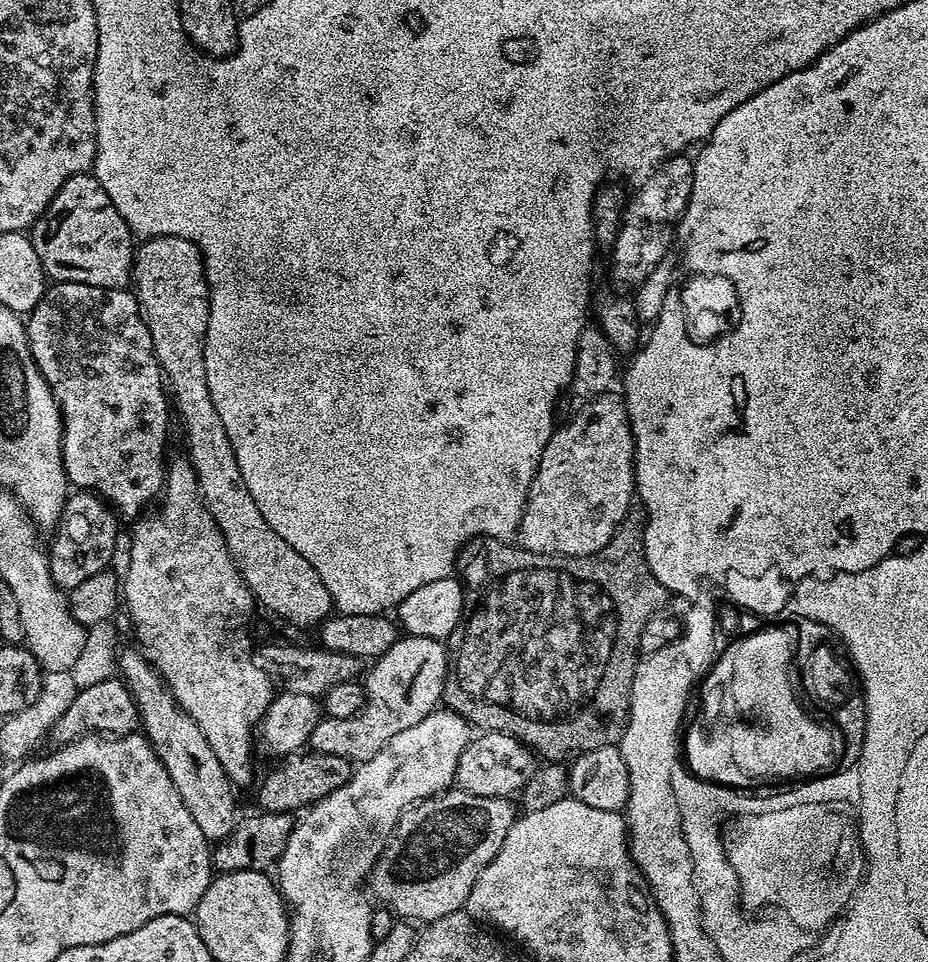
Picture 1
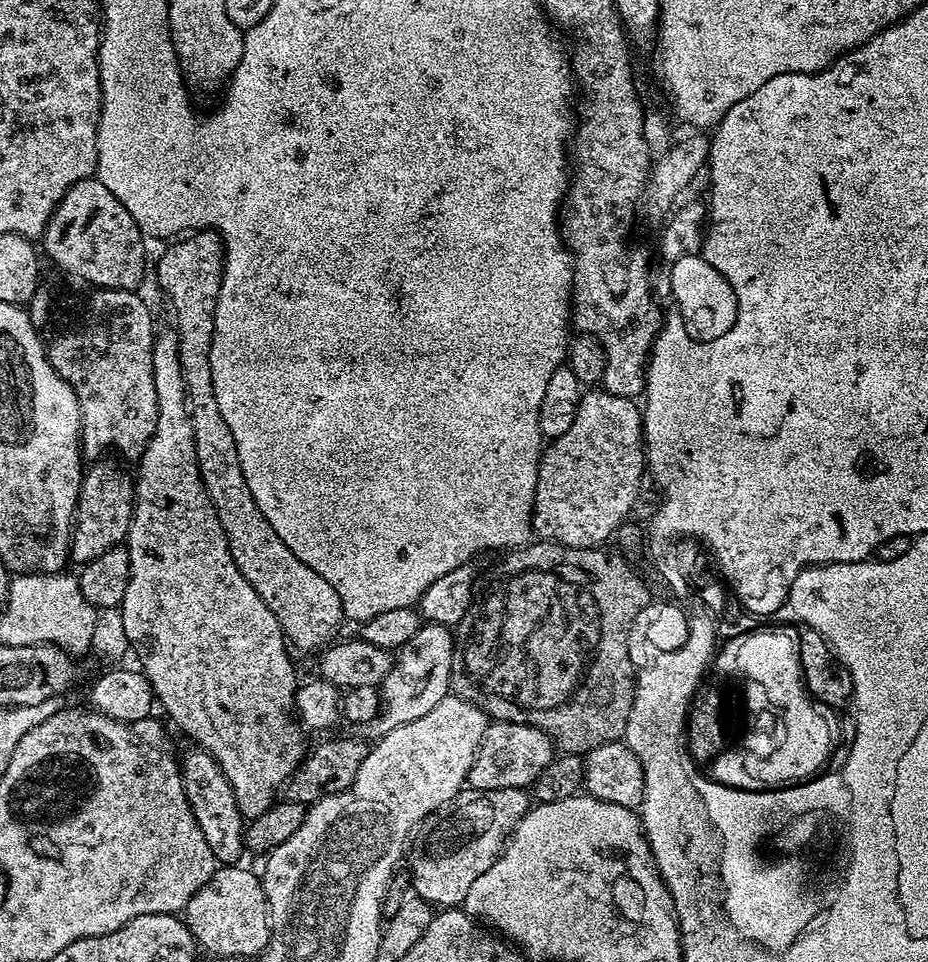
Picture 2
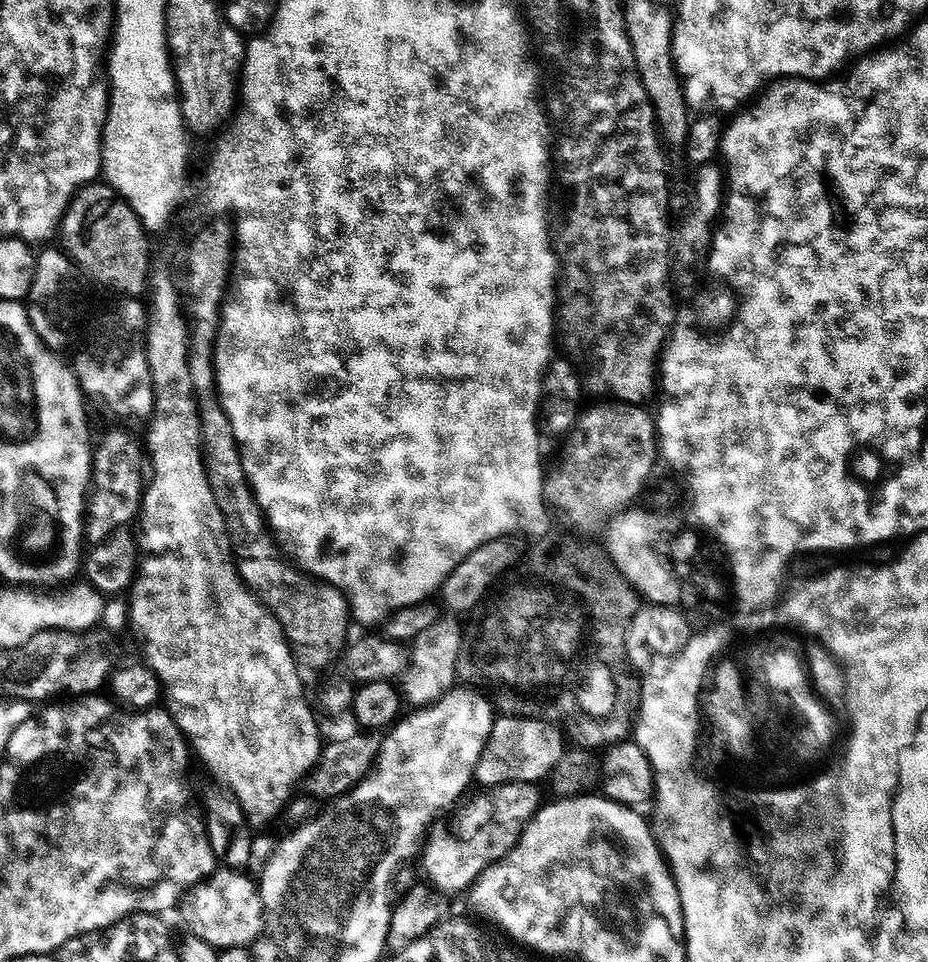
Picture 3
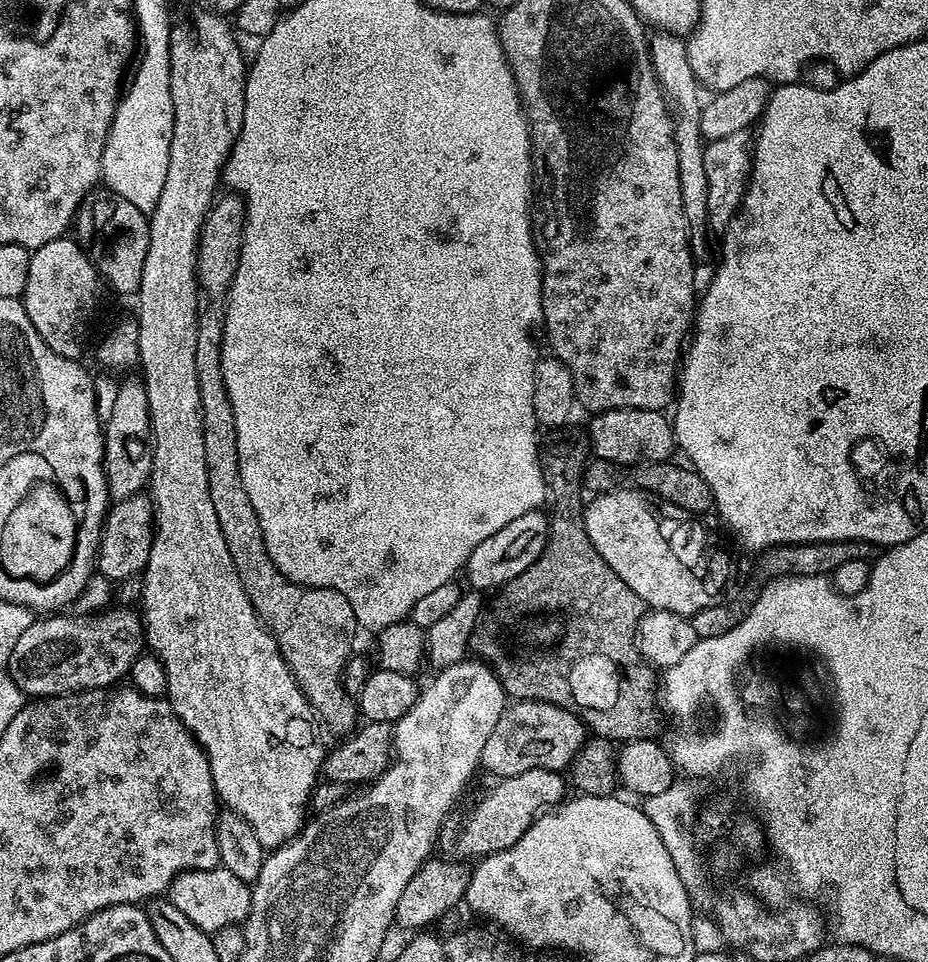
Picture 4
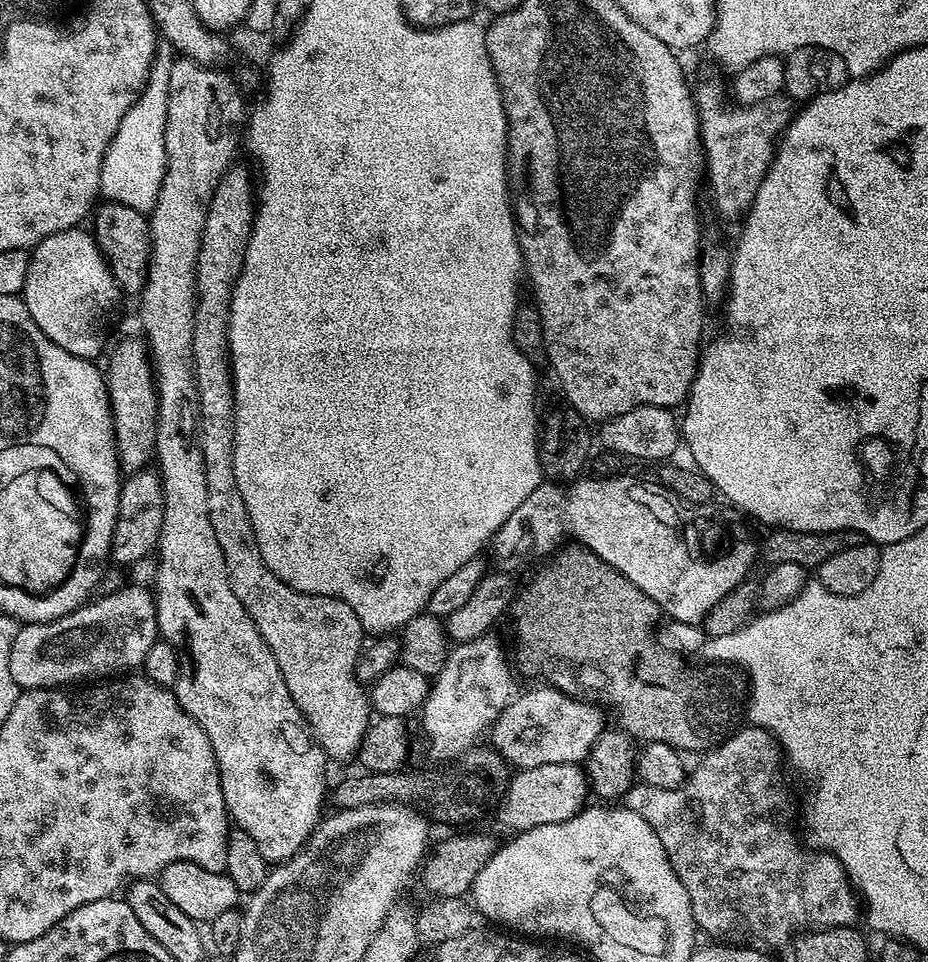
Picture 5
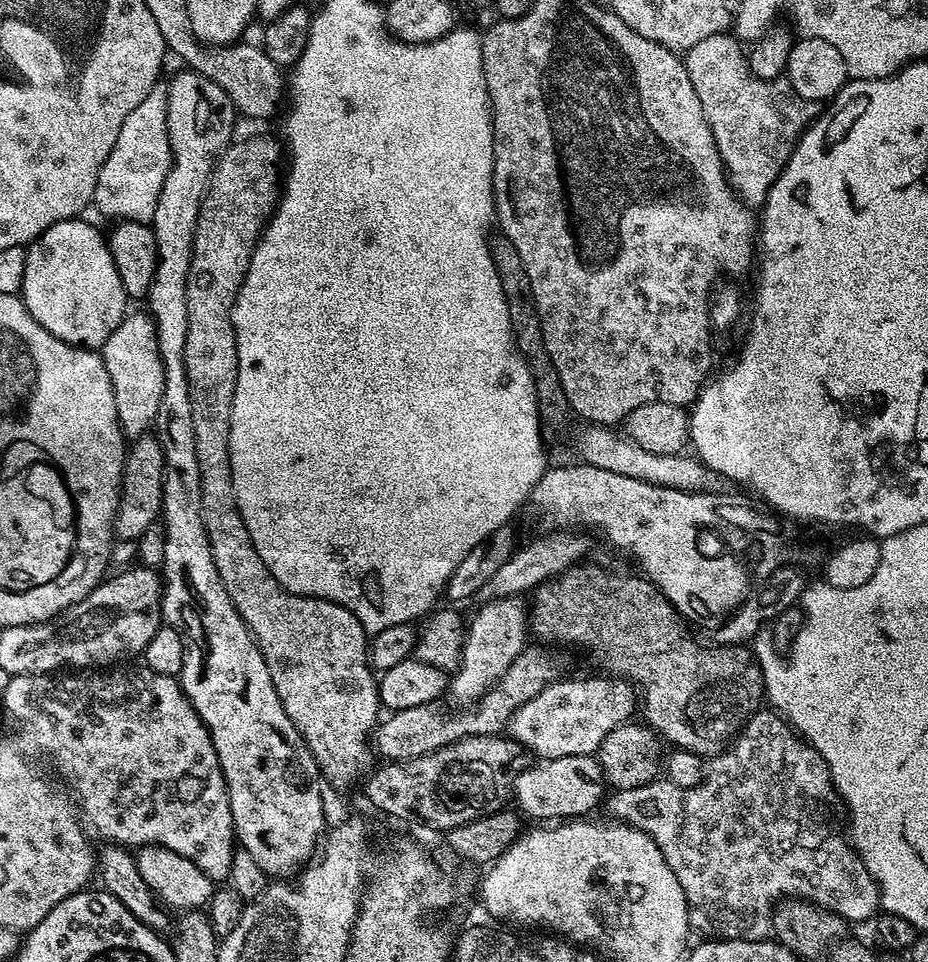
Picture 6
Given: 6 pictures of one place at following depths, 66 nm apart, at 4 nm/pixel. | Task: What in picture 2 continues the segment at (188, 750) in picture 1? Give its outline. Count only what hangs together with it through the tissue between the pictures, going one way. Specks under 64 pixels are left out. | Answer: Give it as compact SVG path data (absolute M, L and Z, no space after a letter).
M203 750L183 753L182 775L186 798L192 807L198 826L202 826L202 834L214 854L217 865L232 866L237 863L240 855L245 855L246 845L244 833L246 821L238 810L238 802L234 798L234 790L224 774L222 774L212 755Z

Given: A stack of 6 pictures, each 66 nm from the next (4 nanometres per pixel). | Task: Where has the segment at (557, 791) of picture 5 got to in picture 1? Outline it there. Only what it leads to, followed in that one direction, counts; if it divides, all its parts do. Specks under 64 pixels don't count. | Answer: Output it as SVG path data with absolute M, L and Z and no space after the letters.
M453 787L413 804L401 815L384 855L372 869L371 895L408 922L431 922L461 911L474 882L502 850L510 826L518 819L517 805L512 803L506 796L482 798Z

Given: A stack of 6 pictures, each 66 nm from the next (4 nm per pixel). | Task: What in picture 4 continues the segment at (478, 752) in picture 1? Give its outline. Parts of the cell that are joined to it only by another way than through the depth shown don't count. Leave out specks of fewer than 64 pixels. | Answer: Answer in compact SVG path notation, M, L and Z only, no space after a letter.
M541 700L509 703L502 718L498 718L498 726L494 726L490 738L486 738L486 746L482 746L480 768L488 771L492 778L526 774L526 770L535 768L567 769L586 741L584 732L586 725L579 715L557 704Z

